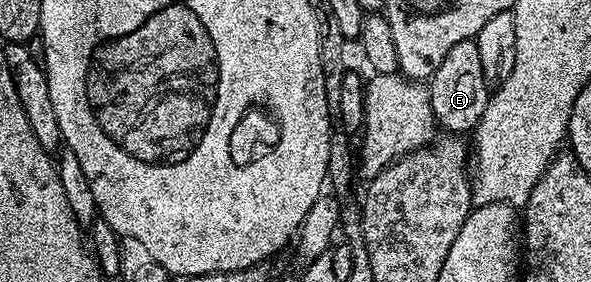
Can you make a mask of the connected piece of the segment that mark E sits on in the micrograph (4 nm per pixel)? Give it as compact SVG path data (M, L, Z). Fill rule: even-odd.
M477 39L456 42L456 46L444 54L444 62L440 62L430 77L428 87L428 106L434 112L437 127L450 134L473 133L488 106L492 91L484 74L484 65L480 63Z

